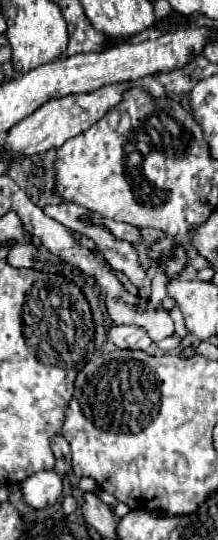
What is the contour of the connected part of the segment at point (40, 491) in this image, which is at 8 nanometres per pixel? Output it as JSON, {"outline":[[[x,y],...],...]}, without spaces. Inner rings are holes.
{"outline":[[[41,470],[21,482],[21,492],[25,504],[31,508],[51,508],[61,498],[61,478],[55,470]]]}

